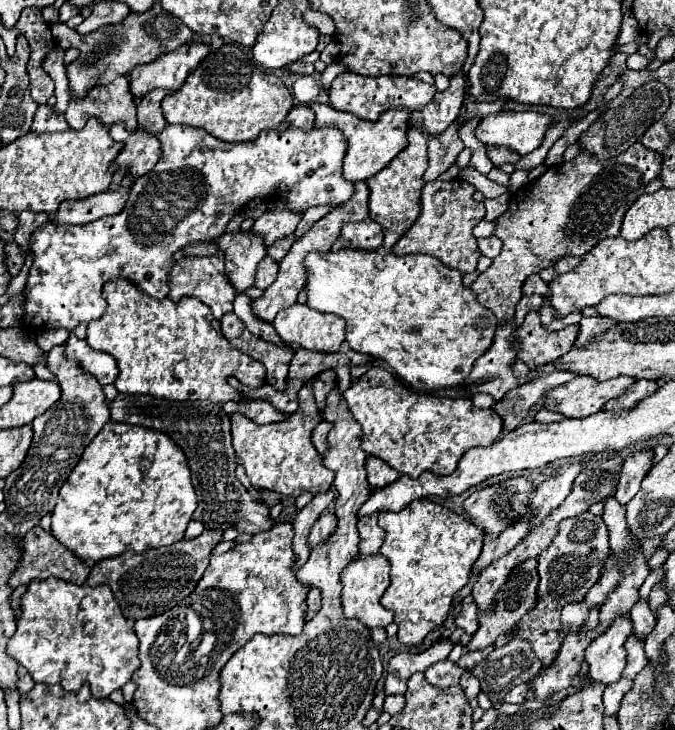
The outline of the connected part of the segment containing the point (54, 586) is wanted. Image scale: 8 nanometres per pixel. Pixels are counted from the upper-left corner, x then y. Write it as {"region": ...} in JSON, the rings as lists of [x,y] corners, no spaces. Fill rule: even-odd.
{"region":[[[56,578],[34,580],[28,586],[22,596],[22,616],[18,620],[18,628],[8,642],[8,654],[28,670],[34,682],[60,684],[64,692],[76,692],[84,682],[88,682],[96,698],[108,698],[114,690],[120,690],[140,668],[136,632],[124,618],[110,586],[76,586]]]}

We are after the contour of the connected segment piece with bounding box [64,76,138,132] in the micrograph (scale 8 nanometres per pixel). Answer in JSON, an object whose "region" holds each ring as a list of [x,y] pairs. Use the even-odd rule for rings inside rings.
{"region":[[[116,78],[110,90],[106,86],[92,88],[84,100],[70,100],[64,118],[74,130],[82,130],[88,118],[98,118],[106,128],[122,122],[128,132],[134,132],[138,122],[134,96],[128,92],[128,78]]]}

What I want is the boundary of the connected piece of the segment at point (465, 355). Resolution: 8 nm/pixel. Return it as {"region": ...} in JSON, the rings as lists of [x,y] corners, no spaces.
{"region":[[[340,248],[338,252],[312,252],[304,258],[306,304],[322,314],[336,314],[346,322],[346,342],[356,352],[382,358],[414,392],[436,392],[466,382],[472,364],[494,340],[496,316],[484,308],[470,288],[462,286],[462,274],[446,268],[432,256],[394,256],[372,250]]]}

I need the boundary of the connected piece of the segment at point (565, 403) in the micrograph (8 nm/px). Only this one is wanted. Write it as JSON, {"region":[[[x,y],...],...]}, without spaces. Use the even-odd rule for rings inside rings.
{"region":[[[578,376],[564,386],[552,388],[544,398],[544,408],[550,412],[558,412],[566,418],[584,418],[602,410],[602,406],[624,394],[628,386],[636,380],[630,376],[618,376],[606,382],[596,382],[586,376]]]}

